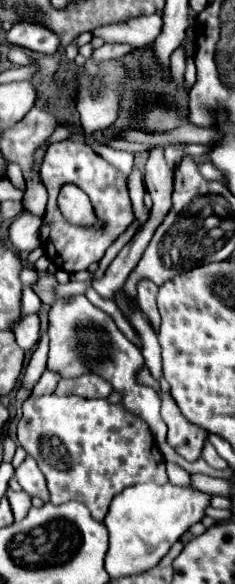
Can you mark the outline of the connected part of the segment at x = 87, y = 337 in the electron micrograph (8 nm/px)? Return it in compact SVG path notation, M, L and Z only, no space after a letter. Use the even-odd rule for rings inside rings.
M84 295L56 299L50 315L48 315L48 337L50 337L50 353L48 353L48 371L56 371L60 379L76 379L76 375L100 375L112 383L112 389L122 395L120 405L132 415L140 415L152 427L152 435L156 443L164 443L166 439L166 423L160 417L160 397L158 393L140 383L138 373L142 371L144 357L140 349L116 327L114 319L94 307Z

